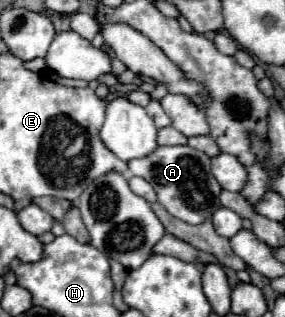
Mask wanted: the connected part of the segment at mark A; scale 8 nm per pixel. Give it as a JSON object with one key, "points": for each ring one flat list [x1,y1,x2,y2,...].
{"points":[[159,146,153,154,145,158,129,160,127,168,129,174,145,178,155,188,157,200,165,206,171,216,187,224,201,224,203,220,209,220,213,212,221,206,221,186,211,174,211,158,191,146]]}

